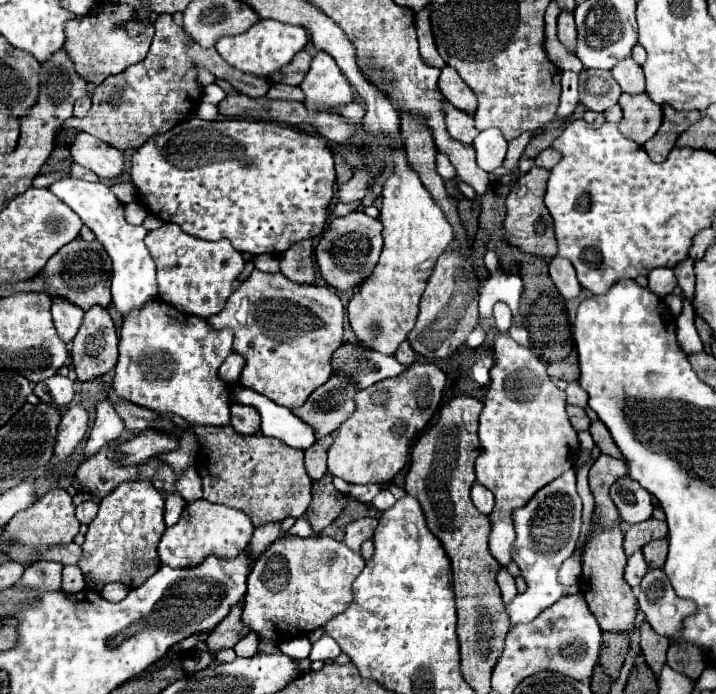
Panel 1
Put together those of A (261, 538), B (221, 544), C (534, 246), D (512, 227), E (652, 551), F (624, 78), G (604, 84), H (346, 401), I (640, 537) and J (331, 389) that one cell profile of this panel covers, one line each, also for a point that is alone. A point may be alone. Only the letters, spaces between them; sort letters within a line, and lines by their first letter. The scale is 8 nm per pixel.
A
B
C D
E
F
G
H J
I

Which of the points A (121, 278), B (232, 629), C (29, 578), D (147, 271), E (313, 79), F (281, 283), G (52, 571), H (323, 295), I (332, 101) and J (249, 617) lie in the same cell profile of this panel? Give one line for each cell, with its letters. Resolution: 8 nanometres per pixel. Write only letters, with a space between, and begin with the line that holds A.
A D
B
C G
E I
F H
J

